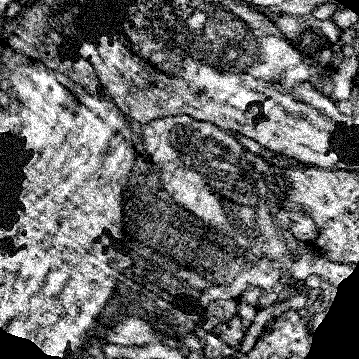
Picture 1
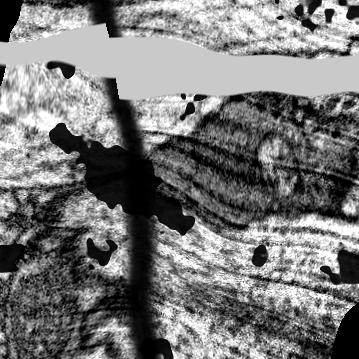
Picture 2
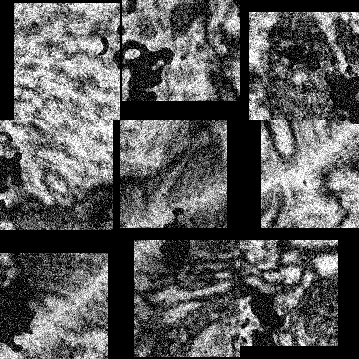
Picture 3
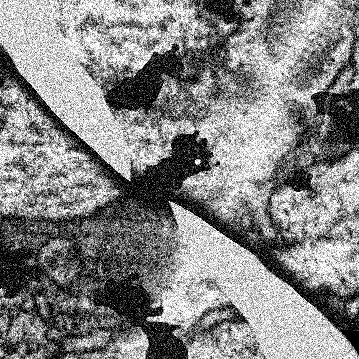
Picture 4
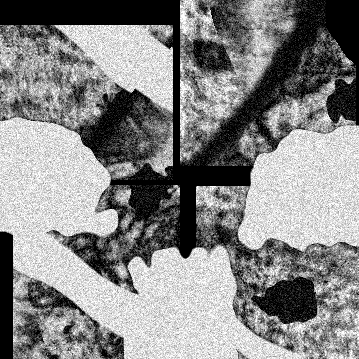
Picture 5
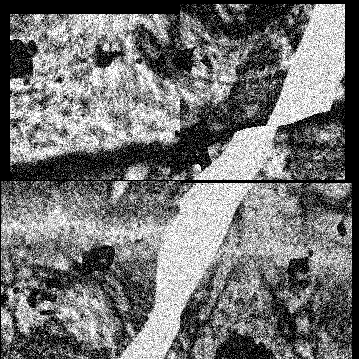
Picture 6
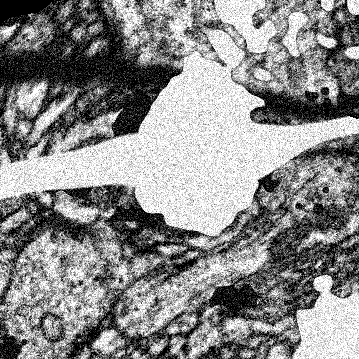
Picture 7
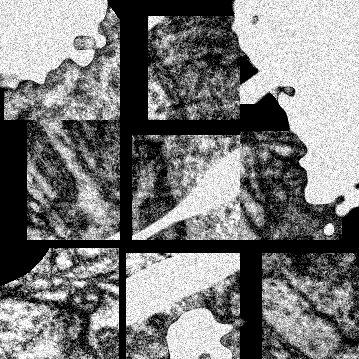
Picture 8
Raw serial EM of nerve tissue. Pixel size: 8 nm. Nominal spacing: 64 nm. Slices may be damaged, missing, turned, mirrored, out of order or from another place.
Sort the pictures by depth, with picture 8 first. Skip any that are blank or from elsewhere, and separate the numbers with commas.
8, 7, 1, 6, 3, 5, 4, 2

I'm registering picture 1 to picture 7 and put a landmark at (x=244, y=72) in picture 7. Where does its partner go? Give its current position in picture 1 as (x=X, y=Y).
(x=55, y=190)

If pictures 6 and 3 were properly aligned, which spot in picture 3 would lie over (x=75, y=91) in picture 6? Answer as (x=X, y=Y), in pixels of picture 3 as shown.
(x=103, y=80)

